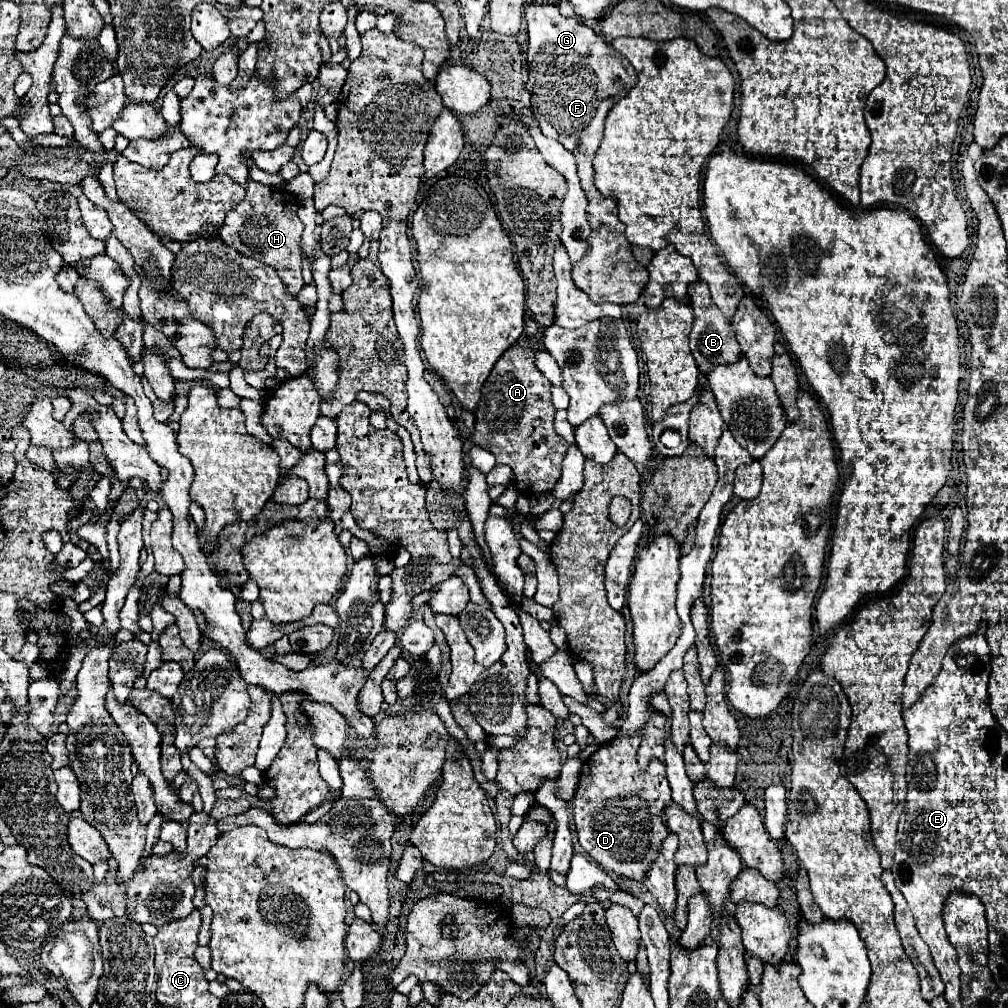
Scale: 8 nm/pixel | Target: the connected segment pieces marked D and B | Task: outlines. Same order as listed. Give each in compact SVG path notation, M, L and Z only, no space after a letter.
M619 736L609 742L605 742L591 758L583 762L583 770L579 776L579 786L573 796L573 818L575 828L579 836L579 844L583 850L605 870L615 872L619 876L643 882L647 876L647 870L653 864L653 858L657 858L657 852L661 850L661 844L665 836L669 836L667 826L663 824L663 808L671 804L671 788L665 776L665 764L661 760L651 760L647 770L641 770L637 766L637 748L639 748L641 736Z
M703 280L693 282L689 286L689 298L691 298L693 312L695 312L695 322L693 322L693 330L689 334L689 340L691 340L691 352L695 356L695 362L701 370L701 374L709 374L715 366L737 362L741 358L741 348L735 340L735 332L731 330L731 322L721 316L719 308L711 300L707 284Z

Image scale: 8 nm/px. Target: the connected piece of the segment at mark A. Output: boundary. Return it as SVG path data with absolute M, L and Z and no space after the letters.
M511 346L491 370L483 384L483 396L475 412L473 444L487 448L499 464L511 466L515 488L527 496L541 496L553 490L561 476L561 464L569 444L553 428L555 406L551 404L551 382L533 364L533 350Z

